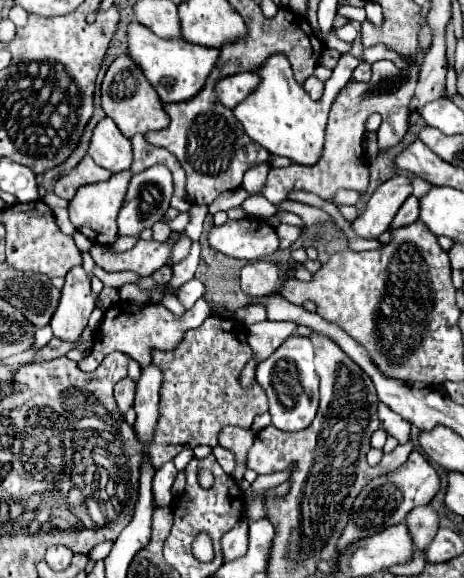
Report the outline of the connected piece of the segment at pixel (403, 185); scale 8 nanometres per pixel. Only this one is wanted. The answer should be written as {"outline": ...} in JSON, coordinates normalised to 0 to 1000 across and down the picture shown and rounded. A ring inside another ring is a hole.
{"outline":[[[849,304],[832,311],[802,336],[789,363],[759,384],[759,398],[789,415],[819,412],[819,405],[841,394],[849,370],[884,336],[888,336],[888,325],[879,308]]]}

